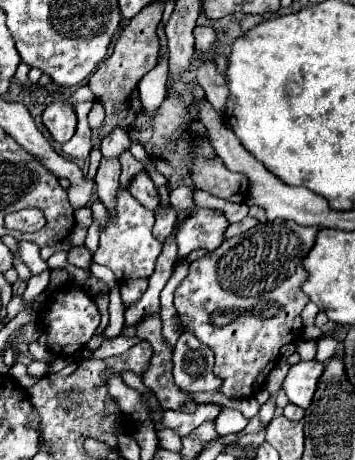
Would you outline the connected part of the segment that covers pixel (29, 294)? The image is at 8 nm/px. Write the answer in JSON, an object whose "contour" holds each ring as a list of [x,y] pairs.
{"contour":[[[41,272],[41,274],[33,276],[33,278],[27,282],[25,292],[21,294],[23,302],[25,302],[25,304],[33,304],[33,302],[37,300],[37,296],[47,288],[47,284],[49,284],[49,272]]]}

